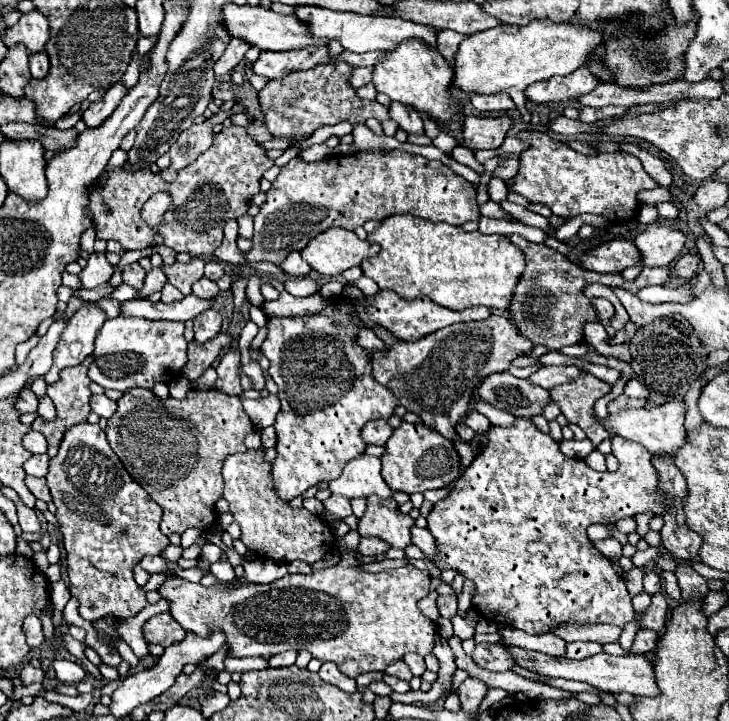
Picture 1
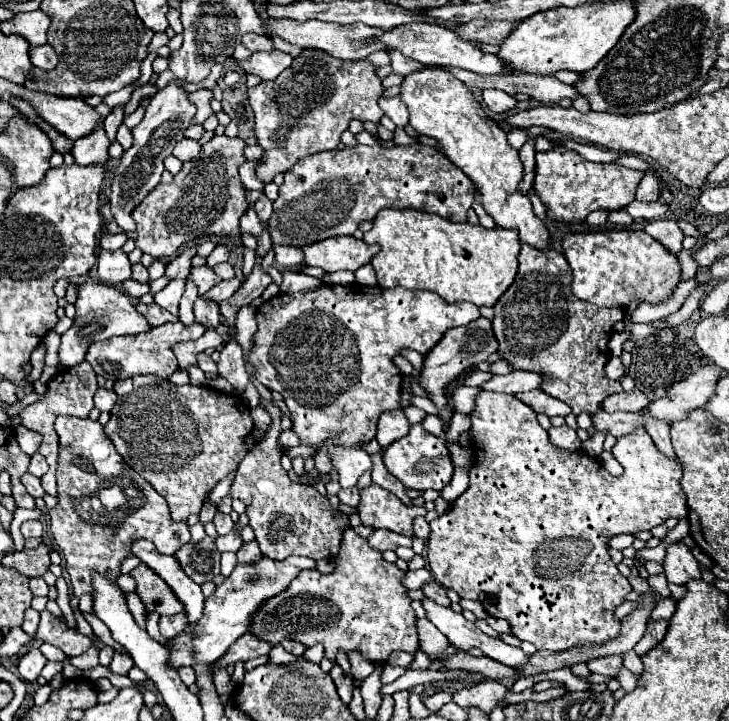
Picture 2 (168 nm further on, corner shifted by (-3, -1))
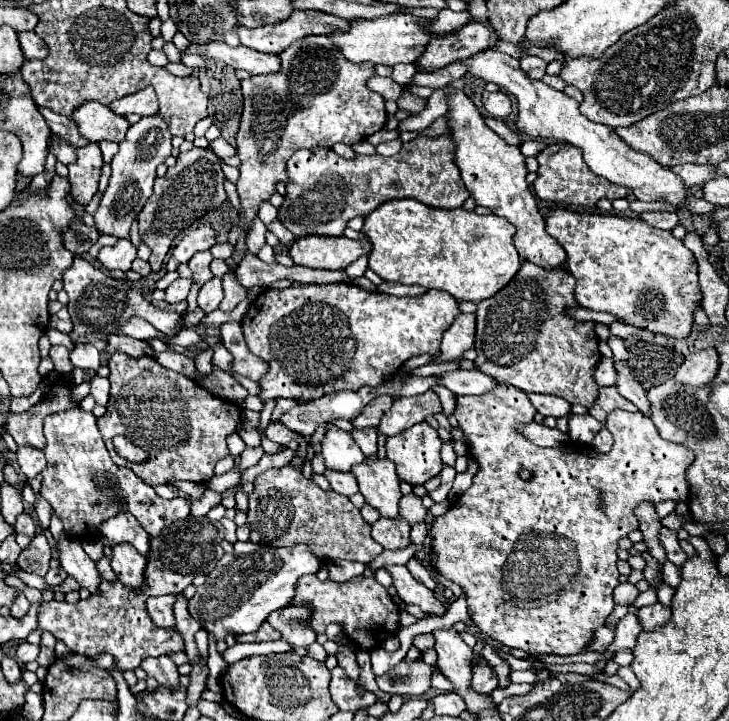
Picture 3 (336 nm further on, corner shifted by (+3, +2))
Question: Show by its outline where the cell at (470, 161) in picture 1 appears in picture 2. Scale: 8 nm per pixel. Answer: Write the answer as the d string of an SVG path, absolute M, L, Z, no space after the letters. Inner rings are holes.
M621 209L621 211L611 211L609 217L607 217L607 223L617 225L617 227L629 227L633 223L633 219L631 219L631 215L627 211Z

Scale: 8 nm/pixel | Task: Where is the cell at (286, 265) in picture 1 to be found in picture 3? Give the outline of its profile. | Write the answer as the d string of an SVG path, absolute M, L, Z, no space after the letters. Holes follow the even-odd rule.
M275 218L267 228L269 228L269 232L273 232L273 234L279 238L279 242L285 244L285 246L289 246L289 244L295 240L295 236L293 236L277 218Z

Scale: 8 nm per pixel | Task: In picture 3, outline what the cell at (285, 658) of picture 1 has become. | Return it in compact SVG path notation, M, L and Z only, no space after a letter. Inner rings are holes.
M293 604L293 606L285 606L285 608L271 612L267 622L273 628L281 630L283 640L293 644L295 648L309 646L317 640L315 630L309 626L311 612L313 612L313 608L307 604Z

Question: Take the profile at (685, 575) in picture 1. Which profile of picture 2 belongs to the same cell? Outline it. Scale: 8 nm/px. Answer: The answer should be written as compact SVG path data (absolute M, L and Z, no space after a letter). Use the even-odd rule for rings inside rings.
M673 543L667 547L667 557L663 561L665 567L665 577L671 583L677 585L687 585L691 579L701 579L701 569L691 555L689 547L683 543Z

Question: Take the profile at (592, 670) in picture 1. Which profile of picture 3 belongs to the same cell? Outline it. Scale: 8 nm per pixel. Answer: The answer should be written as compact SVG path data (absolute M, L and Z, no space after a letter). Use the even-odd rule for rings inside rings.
M387 564L385 570L391 574L393 586L397 588L397 596L399 596L403 602L407 602L407 604L417 604L427 616L441 616L441 614L445 614L443 602L439 602L429 588L425 588L421 582L417 582L417 580L409 574L407 566Z

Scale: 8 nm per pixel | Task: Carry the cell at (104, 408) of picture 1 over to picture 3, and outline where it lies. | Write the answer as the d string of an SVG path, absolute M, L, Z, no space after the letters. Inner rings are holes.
M95 376L91 380L91 394L95 396L97 404L107 406L107 402L109 402L109 380L101 378L101 376Z

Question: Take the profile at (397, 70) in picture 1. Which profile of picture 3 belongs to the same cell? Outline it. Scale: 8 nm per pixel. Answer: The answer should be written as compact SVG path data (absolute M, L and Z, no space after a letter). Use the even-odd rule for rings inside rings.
M449 90L449 134L453 134L455 142L455 162L461 170L463 182L477 206L489 208L493 214L507 218L517 228L517 238L513 246L525 262L533 262L545 270L563 270L565 268L565 250L563 246L547 234L545 220L537 210L537 200L525 182L527 168L525 158L517 146L509 146L503 138L499 138L493 130L489 130L483 122L483 116L469 100L469 96L461 90Z

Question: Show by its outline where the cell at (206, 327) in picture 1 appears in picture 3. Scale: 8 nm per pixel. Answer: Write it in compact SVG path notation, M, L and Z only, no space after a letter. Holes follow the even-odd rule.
M211 278L209 282L205 282L199 290L199 306L205 310L205 312L213 312L219 308L223 300L223 288L221 288L221 278Z

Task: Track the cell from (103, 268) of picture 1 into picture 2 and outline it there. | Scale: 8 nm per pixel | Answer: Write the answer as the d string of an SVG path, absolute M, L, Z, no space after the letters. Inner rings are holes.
M101 251L97 257L97 279L105 285L117 285L131 277L131 263L127 255L119 251Z

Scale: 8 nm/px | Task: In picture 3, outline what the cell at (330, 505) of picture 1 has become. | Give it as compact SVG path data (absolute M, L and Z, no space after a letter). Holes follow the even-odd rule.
M325 470L325 478L331 486L331 490L335 490L337 494L343 496L353 496L355 492L359 492L357 488L357 480L353 476L353 472L337 472L337 470Z

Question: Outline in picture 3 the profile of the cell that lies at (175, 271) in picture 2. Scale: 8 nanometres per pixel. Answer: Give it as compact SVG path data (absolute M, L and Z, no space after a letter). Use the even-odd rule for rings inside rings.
M201 224L199 228L195 228L187 236L183 236L183 240L173 250L173 258L177 258L181 264L187 264L193 254L197 254L201 250L209 250L215 244L217 244L215 230L209 224Z

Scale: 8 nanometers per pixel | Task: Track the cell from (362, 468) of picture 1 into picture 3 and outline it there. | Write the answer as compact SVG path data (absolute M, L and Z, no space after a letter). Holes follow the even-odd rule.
M343 430L327 432L321 444L323 444L321 454L325 458L325 466L331 470L349 472L351 466L355 466L355 462L361 462L365 458L357 442L351 438L351 434Z

